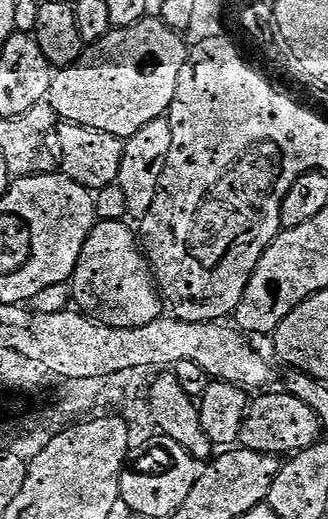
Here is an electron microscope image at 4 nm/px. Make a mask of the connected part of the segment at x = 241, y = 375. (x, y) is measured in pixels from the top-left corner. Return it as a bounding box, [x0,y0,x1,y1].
[29,310,273,392]

